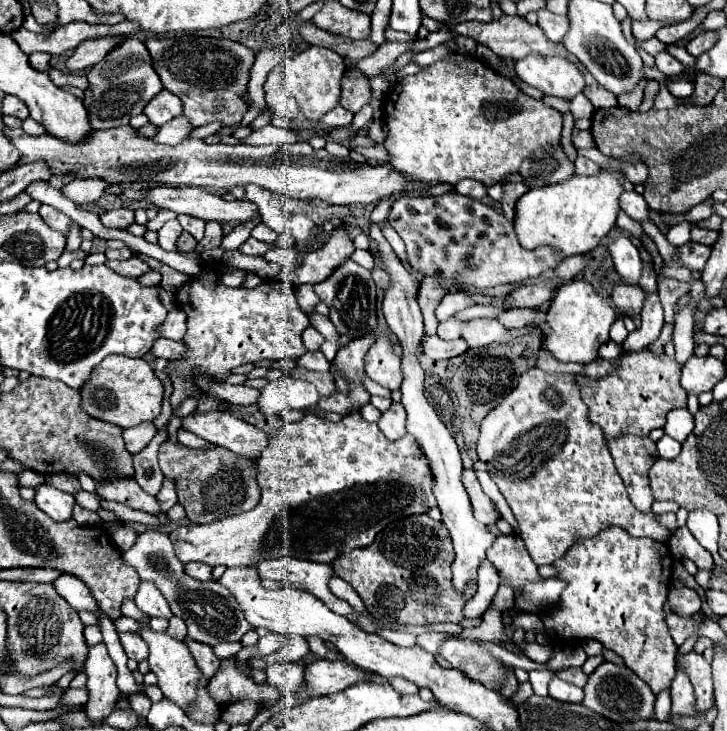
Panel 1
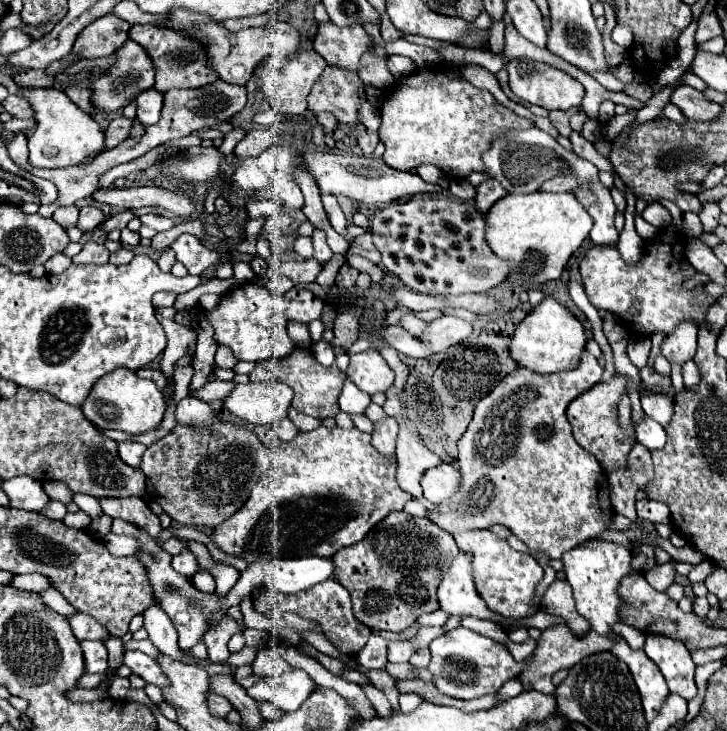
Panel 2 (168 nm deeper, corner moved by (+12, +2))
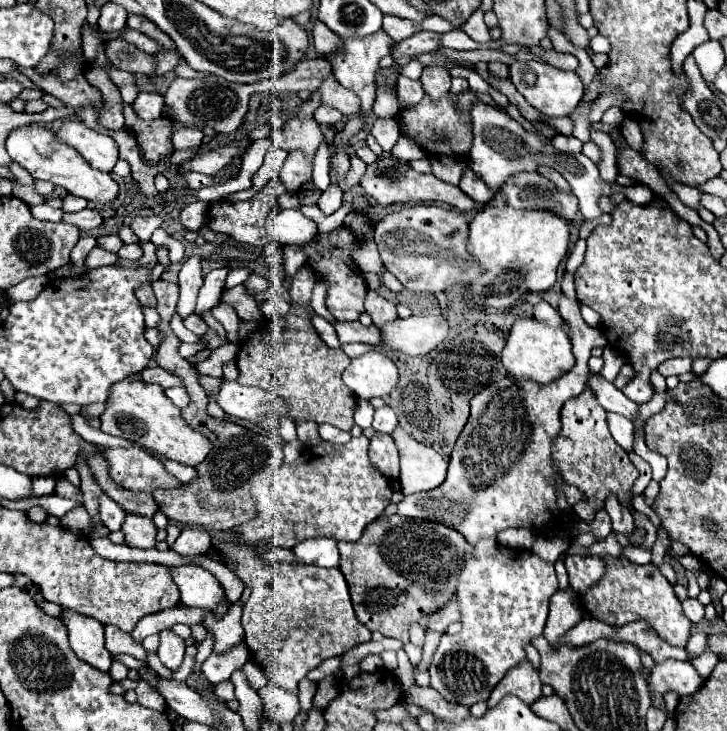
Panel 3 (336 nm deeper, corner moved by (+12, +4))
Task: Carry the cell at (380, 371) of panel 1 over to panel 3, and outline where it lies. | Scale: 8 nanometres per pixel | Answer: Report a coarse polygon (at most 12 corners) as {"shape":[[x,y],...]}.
{"shape":[[378,348],[352,359],[344,383],[362,399],[398,383],[396,365]]}

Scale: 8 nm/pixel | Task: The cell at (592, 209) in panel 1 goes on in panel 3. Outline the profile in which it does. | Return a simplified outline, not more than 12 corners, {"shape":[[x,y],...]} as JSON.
{"shape":[[486,205],[468,251],[484,275],[470,303],[510,307],[548,291],[572,223],[548,209]]}

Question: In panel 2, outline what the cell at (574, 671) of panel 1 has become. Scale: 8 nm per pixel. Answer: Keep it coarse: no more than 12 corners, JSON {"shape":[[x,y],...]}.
{"shape":[[566,625],[542,631],[518,681],[552,695],[554,671],[608,651],[612,639]]}

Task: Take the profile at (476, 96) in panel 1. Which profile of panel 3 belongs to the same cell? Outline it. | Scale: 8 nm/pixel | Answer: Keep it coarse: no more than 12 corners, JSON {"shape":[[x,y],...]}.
{"shape":[[472,91],[396,113],[400,133],[428,155],[472,149]]}

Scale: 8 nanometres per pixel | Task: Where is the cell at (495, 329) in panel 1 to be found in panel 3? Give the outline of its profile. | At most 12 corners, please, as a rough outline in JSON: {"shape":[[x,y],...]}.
{"shape":[[412,315],[388,323],[384,347],[428,355],[448,337],[442,315]]}

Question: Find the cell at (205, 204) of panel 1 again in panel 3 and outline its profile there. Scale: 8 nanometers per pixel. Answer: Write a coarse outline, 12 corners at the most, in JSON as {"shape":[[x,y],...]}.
{"shape":[[14,129],[6,151],[34,179],[94,203],[118,183],[50,129]]}

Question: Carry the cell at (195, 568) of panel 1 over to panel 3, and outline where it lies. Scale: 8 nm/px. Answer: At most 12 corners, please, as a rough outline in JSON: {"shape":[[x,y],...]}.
{"shape":[[184,529],[172,551],[182,557],[206,553],[212,537],[204,529]]}

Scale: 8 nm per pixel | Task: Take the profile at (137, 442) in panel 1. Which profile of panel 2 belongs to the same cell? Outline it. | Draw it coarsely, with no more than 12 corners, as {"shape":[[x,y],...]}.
{"shape":[[120,443],[120,459],[140,469],[146,447],[140,443]]}

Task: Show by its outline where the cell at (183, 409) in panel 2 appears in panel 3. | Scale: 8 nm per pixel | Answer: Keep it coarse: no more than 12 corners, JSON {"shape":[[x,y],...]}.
{"shape":[[172,387],[164,393],[178,409],[188,405],[184,387]]}

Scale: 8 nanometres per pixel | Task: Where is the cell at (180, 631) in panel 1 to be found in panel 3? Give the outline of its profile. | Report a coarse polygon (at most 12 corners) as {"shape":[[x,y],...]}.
{"shape":[[252,659],[243,665],[249,685],[256,691],[268,683]]}

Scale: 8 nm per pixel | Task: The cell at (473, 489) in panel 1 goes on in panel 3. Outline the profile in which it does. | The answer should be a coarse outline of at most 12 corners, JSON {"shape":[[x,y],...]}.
{"shape":[[400,427],[400,451],[404,495],[444,483],[448,461]]}

